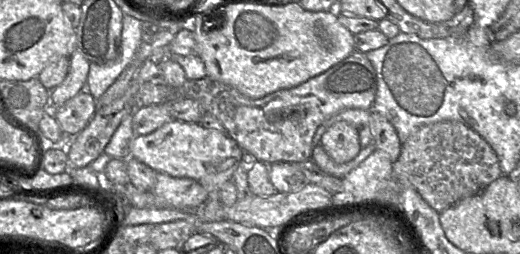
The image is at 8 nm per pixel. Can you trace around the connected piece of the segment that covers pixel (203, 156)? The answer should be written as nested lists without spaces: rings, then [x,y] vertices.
[[[170,121],[148,135],[137,135],[129,143],[130,157],[144,163],[157,173],[176,178],[191,178],[207,192],[206,200],[194,212],[198,223],[224,220],[223,205],[219,201],[220,186],[231,181],[239,166],[243,166],[245,153],[227,133],[205,129],[198,123]]]

